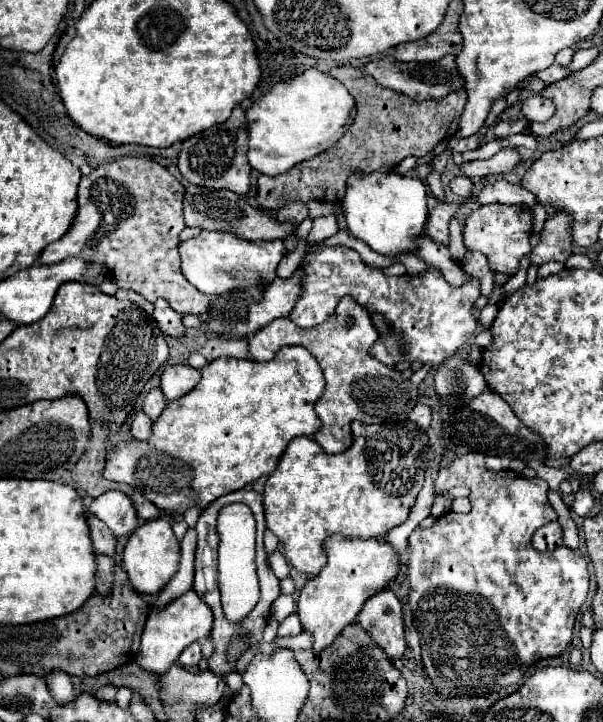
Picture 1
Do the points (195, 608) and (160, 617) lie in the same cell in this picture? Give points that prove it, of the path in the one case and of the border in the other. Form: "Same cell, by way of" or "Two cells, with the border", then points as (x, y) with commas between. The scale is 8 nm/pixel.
Same cell, by way of (192, 619)

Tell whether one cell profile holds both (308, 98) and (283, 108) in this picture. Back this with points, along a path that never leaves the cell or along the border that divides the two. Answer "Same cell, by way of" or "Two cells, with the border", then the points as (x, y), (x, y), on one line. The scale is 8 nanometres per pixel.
Same cell, by way of (298, 110)

